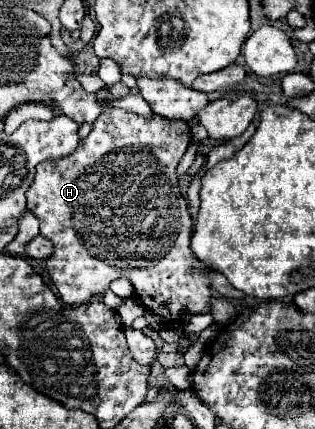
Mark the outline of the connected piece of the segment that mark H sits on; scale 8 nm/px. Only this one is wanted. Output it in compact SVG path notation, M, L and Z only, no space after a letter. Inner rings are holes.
M108 109L104 111L96 123L94 129L90 131L88 137L84 137L76 151L72 151L72 155L64 157L64 159L54 159L54 161L44 161L36 167L36 177L32 187L28 189L28 211L34 213L40 221L40 235L44 235L46 239L50 239L54 243L54 253L52 257L46 261L48 273L52 283L58 287L60 297L66 305L80 305L86 303L90 297L94 295L102 295L108 285L118 279L118 277L126 277L132 285L134 291L138 295L138 299L146 305L148 311L152 311L154 315L158 315L160 319L164 319L166 323L182 323L186 317L196 315L196 313L208 313L210 311L210 287L212 287L212 279L208 277L212 273L212 269L204 263L200 263L196 259L196 255L190 249L190 237L192 237L192 217L188 213L188 205L180 193L178 187L178 175L176 175L176 167L182 159L182 155L186 153L186 147L190 143L190 127L186 121L168 121L168 119L160 119L158 115L152 117L140 117L132 111L126 109Z

